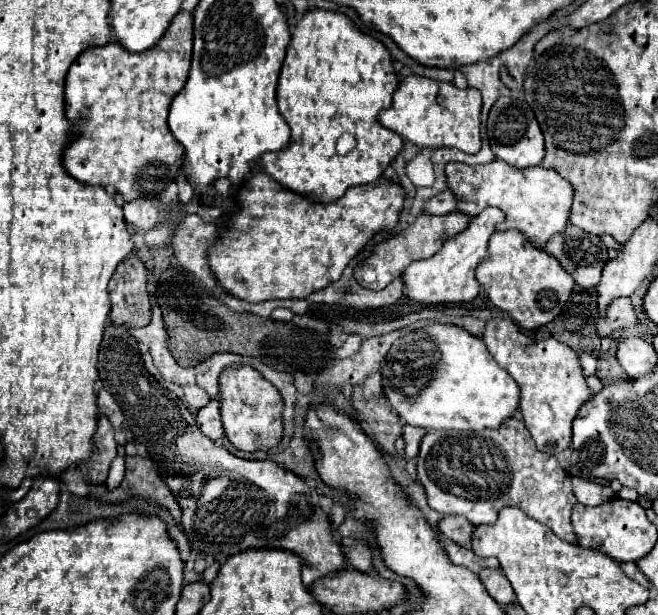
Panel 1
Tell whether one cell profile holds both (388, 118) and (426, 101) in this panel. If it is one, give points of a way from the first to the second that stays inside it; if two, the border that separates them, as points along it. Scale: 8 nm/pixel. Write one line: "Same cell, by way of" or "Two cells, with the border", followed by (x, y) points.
Same cell, by way of (403, 119)

